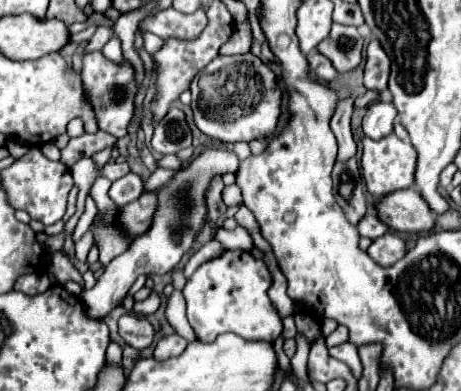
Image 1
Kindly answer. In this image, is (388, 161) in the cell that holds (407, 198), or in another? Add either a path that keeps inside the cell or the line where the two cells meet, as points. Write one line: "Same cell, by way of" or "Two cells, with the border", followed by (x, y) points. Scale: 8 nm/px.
Two cells, with the border (375, 201), (381, 200), (381, 198), (389, 194), (389, 192), (394, 192), (395, 190), (402, 190), (403, 188), (410, 188), (413, 186)

